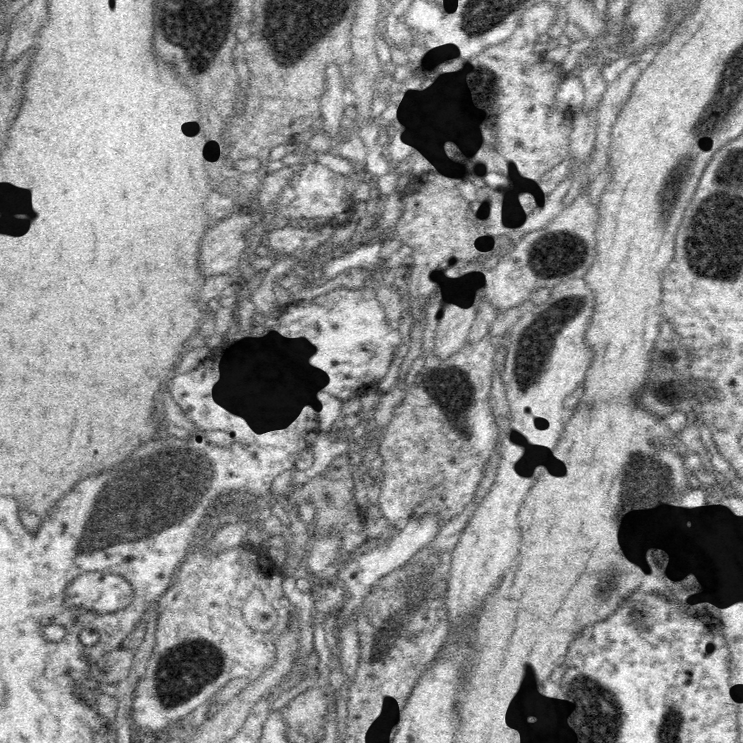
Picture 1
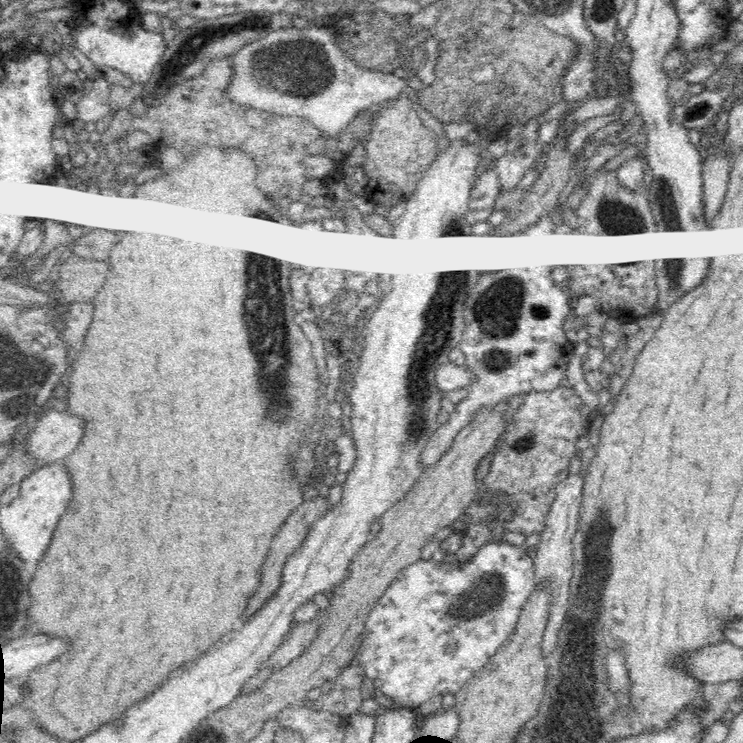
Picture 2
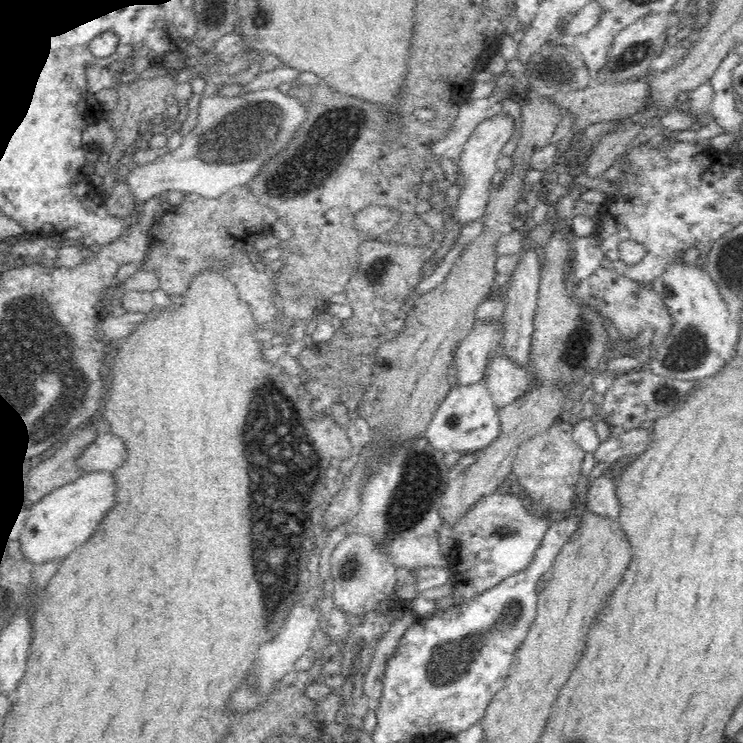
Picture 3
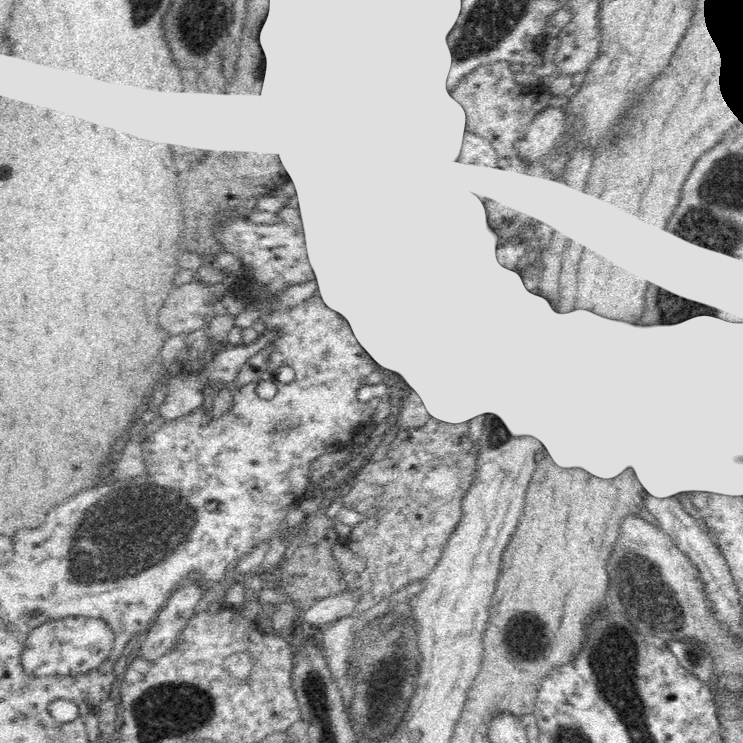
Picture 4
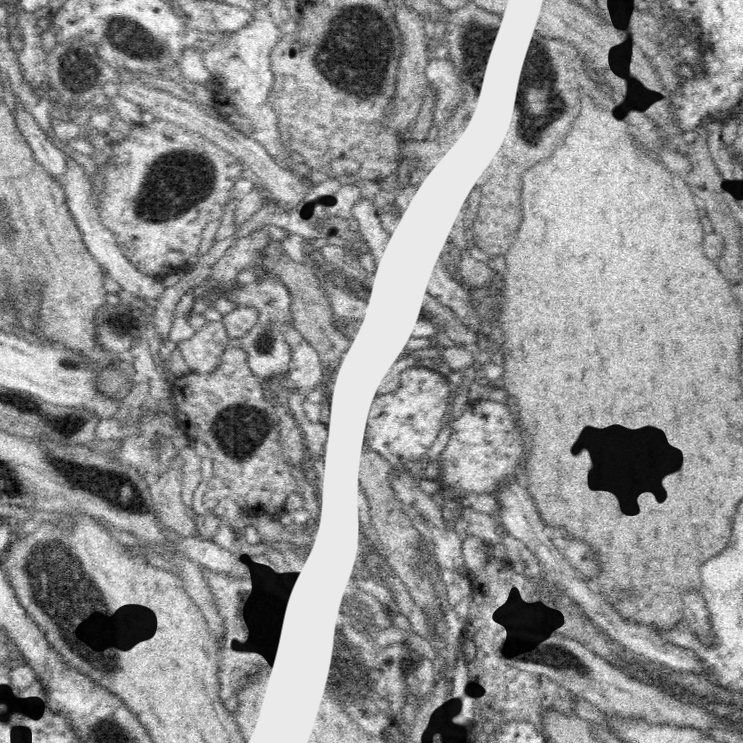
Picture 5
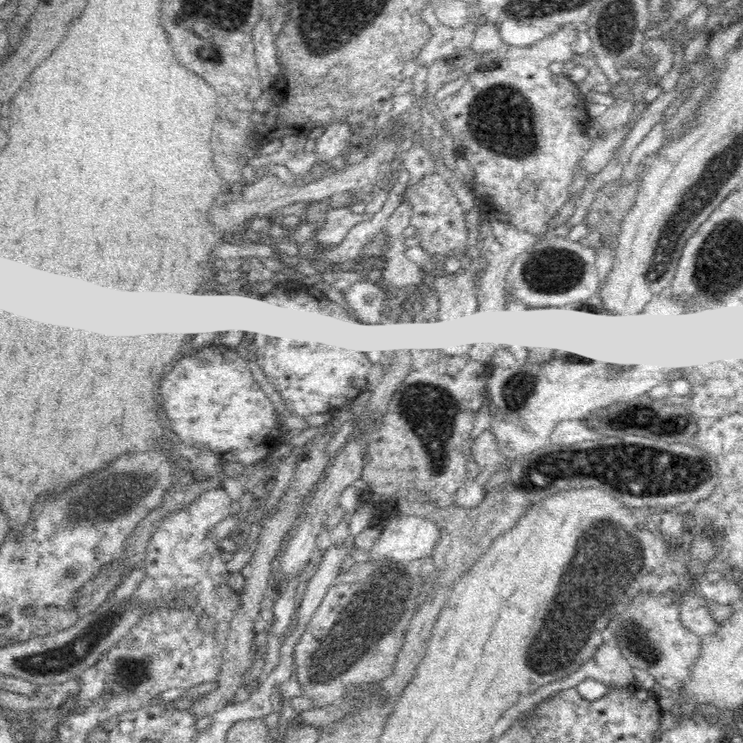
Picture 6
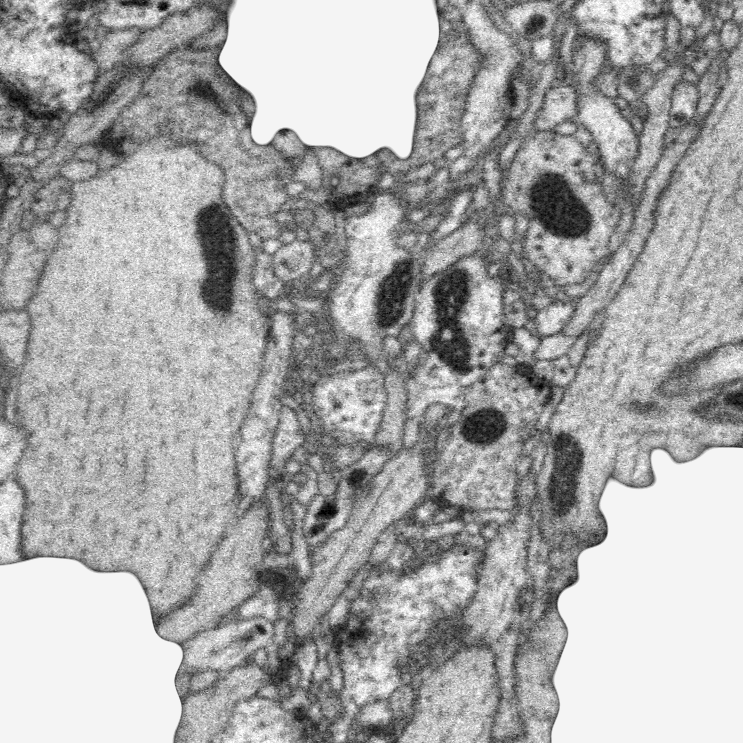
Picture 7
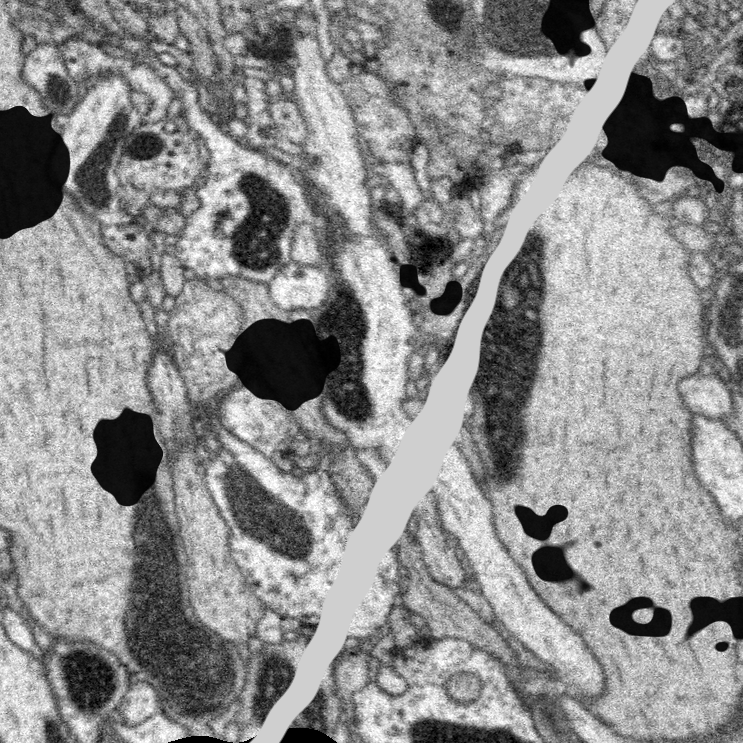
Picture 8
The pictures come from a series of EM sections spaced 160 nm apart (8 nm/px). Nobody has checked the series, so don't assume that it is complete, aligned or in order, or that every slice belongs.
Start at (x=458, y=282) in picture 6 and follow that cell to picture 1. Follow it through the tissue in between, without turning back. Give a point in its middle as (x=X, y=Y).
(x=452, y=333)

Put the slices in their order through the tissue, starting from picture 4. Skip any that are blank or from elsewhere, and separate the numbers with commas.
4, 1, 6, 5, 7, 2, 8, 3

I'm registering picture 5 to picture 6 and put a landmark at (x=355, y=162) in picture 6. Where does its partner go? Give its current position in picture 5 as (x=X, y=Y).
(x=329, y=218)

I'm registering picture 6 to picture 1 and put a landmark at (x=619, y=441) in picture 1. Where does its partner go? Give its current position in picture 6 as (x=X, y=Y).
(x=587, y=502)

